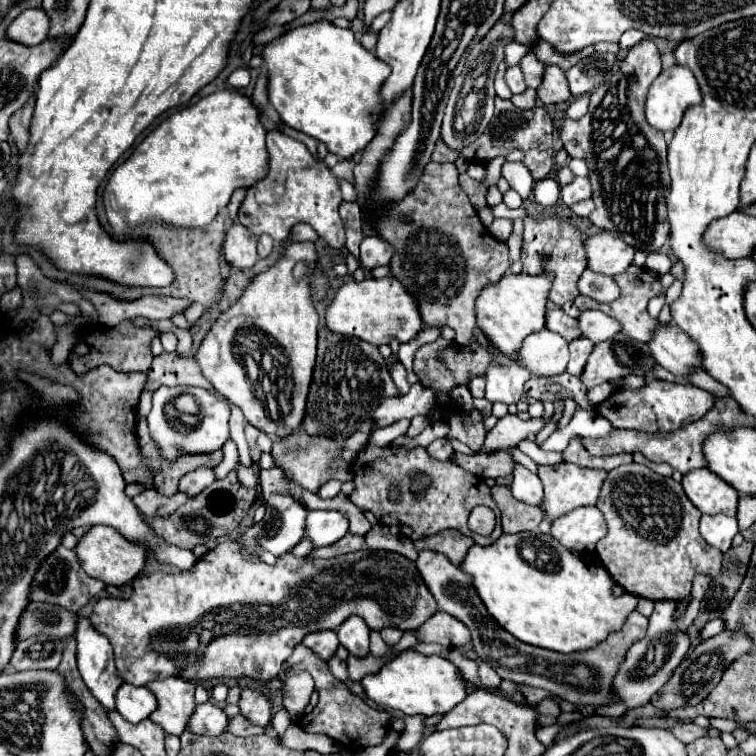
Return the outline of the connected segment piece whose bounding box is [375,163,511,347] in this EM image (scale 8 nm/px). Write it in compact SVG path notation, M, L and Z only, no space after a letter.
M429 163L429 165L425 167L425 173L423 173L419 185L415 187L415 191L409 193L401 203L395 203L393 207L389 207L391 211L387 211L387 215L385 215L385 211L383 211L383 213L375 219L375 227L377 227L377 231L379 231L379 237L385 239L385 241L389 241L389 243L395 247L395 255L393 255L393 259L391 259L391 263L389 263L391 273L393 273L393 275L405 285L405 289L407 289L409 293L413 293L415 299L419 301L419 311L421 311L421 317L423 317L425 325L427 325L427 327L449 325L449 327L453 327L455 333L457 333L457 335L455 335L455 341L457 341L461 347L469 347L469 345L473 343L473 329L475 329L475 299L477 299L477 295L481 293L481 289L483 289L485 285L497 283L497 281L507 273L507 269L511 267L511 261L509 261L507 245L501 243L501 241L497 241L495 237L491 237L489 231L481 225L481 221L479 221L479 217L477 217L477 211L473 209L473 205L469 203L467 195L465 195L463 189L459 187L459 179L457 179L457 177L459 177L459 171L457 171L457 167L455 167L453 163Z

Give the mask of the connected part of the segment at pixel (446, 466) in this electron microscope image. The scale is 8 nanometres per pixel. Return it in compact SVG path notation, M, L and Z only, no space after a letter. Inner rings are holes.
M367 445L359 451L359 455L353 463L353 473L355 473L353 481L355 481L357 489L353 491L351 501L359 509L371 511L379 519L379 523L397 525L401 529L401 533L413 541L435 535L445 529L457 529L463 535L471 537L477 545L491 545L489 541L497 539L497 535L501 535L499 521L497 521L497 527L491 537L479 537L473 531L469 531L469 527L467 527L467 517L469 517L471 509L477 505L491 507L497 513L497 519L501 519L497 505L491 497L491 489L485 485L485 481L477 475L463 471L459 465L455 465L451 461L431 459L425 449L421 449L421 455L411 455L409 449L397 447L397 445L387 445L387 447ZM411 471L421 471L431 477L431 487L421 495L421 499L415 499L413 493L409 493L409 477L407 475ZM391 487L397 487L401 491L399 501L389 499Z

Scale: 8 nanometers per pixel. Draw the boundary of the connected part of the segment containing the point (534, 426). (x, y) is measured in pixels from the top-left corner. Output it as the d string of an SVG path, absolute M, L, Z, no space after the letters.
M505 415L503 419L499 419L499 423L487 433L485 443L481 447L481 451L507 451L515 445L519 445L519 441L529 435L529 433L537 433L547 421L543 419L531 419L531 421L521 421L517 415Z

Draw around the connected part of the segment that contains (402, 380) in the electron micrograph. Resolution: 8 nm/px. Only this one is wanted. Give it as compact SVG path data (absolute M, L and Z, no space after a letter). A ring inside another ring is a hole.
M397 363L397 365L391 367L391 377L393 377L393 381L395 381L397 389L399 389L397 395L399 395L399 397L405 395L405 393L409 391L409 383L407 383L407 371L405 371L403 363Z

